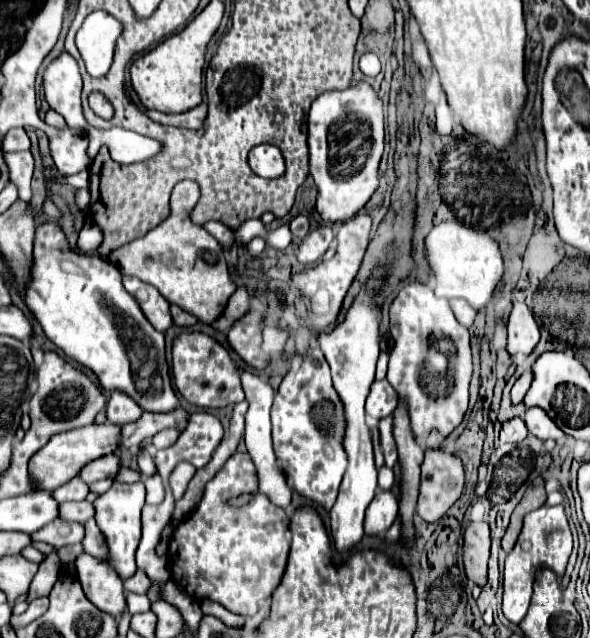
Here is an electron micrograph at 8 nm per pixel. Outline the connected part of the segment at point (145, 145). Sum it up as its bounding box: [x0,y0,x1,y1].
[85,126,163,165]

